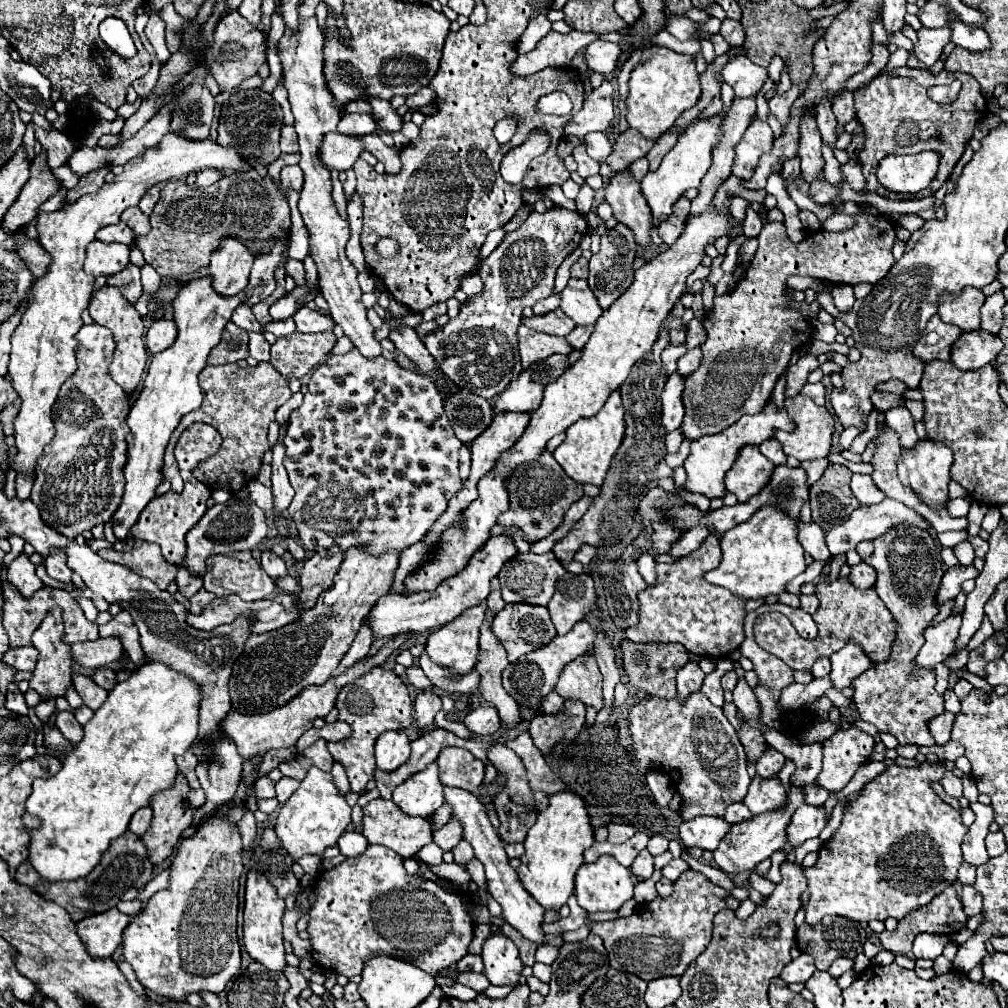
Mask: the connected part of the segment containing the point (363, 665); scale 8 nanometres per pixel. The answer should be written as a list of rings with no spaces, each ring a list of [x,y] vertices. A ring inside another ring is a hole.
[[[399,634],[395,640],[391,640],[389,644],[385,644],[385,646],[379,650],[377,656],[365,658],[365,660],[357,662],[353,668],[349,668],[349,670],[347,670],[345,674],[341,674],[339,678],[329,678],[327,684],[323,684],[323,686],[305,688],[297,698],[291,700],[291,704],[287,702],[283,708],[275,708],[273,712],[267,712],[267,714],[261,714],[261,716],[239,714],[239,712],[235,712],[235,710],[229,712],[229,714],[225,716],[225,720],[221,720],[221,734],[235,742],[239,756],[245,758],[245,760],[251,760],[253,756],[259,756],[259,758],[261,758],[261,756],[265,756],[269,750],[275,750],[275,748],[289,748],[289,746],[293,746],[293,744],[297,742],[297,738],[299,738],[305,730],[313,728],[313,720],[315,720],[315,718],[323,718],[323,716],[327,716],[327,714],[331,712],[331,708],[335,706],[337,694],[339,694],[339,690],[341,690],[345,684],[349,684],[349,682],[353,682],[355,678],[363,676],[363,672],[369,672],[371,668],[381,666],[381,664],[383,664],[403,642],[407,642],[409,638],[411,638],[411,634]]]

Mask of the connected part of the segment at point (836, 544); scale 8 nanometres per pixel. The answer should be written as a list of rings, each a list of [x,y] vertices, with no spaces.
[[[885,498],[885,500],[879,502],[879,504],[869,504],[869,506],[865,504],[865,506],[859,506],[859,508],[851,514],[851,518],[849,518],[845,524],[841,524],[841,526],[837,526],[837,528],[825,532],[825,540],[827,540],[827,546],[829,546],[829,550],[831,550],[833,556],[835,556],[835,554],[845,554],[847,550],[855,548],[859,542],[863,542],[863,540],[875,540],[875,538],[879,538],[879,536],[891,532],[891,528],[897,528],[899,524],[911,524],[911,526],[919,526],[919,528],[923,528],[923,530],[931,530],[931,524],[929,524],[923,516],[919,516],[915,510],[907,508],[905,504],[901,504],[901,502],[897,502],[897,500]]]

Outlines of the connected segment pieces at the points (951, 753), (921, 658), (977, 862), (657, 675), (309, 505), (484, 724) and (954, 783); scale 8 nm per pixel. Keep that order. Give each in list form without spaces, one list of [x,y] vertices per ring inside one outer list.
[[[949,740],[947,744],[941,744],[941,746],[931,746],[931,748],[921,748],[921,754],[937,754],[941,760],[951,760],[951,762],[955,762],[959,756],[963,756],[963,752],[965,752],[965,748],[959,744],[959,742],[955,742],[955,740]]]
[[[961,612],[945,618],[933,628],[927,628],[925,644],[915,658],[917,666],[935,668],[935,664],[943,662],[947,656],[955,652],[955,636],[959,634],[959,620],[963,620]]]
[[[971,802],[969,806],[977,818],[969,826],[969,832],[965,834],[963,860],[977,868],[989,860],[989,854],[985,848],[985,836],[989,834],[989,824],[993,822],[993,810],[985,804],[979,804],[979,802]]]
[[[623,642],[623,668],[629,678],[629,682],[635,688],[645,690],[647,694],[655,694],[661,698],[675,698],[675,674],[687,664],[687,650],[681,644],[635,644],[635,642]]]
[[[353,348],[343,356],[331,356],[323,364],[319,364],[319,368],[315,368],[307,386],[309,386],[309,392],[305,394],[303,404],[291,412],[287,436],[283,442],[285,444],[285,462],[283,464],[287,468],[291,486],[295,490],[295,498],[293,498],[291,506],[287,508],[285,516],[295,522],[297,538],[299,538],[301,546],[305,550],[317,552],[321,556],[343,554],[345,550],[349,550],[353,546],[361,546],[361,548],[365,548],[365,552],[369,552],[373,556],[381,556],[387,550],[403,550],[403,548],[409,548],[411,544],[419,542],[423,538],[423,534],[427,534],[427,530],[433,526],[433,522],[445,512],[447,502],[463,486],[463,480],[459,478],[459,468],[457,468],[461,444],[459,444],[451,424],[447,422],[447,416],[443,410],[443,398],[437,392],[435,384],[421,374],[399,368],[397,362],[391,362],[385,358],[369,360],[369,358],[361,356],[361,352],[357,348]]]
[[[477,708],[471,714],[465,716],[465,726],[469,728],[469,732],[477,734],[477,736],[493,736],[495,732],[499,732],[501,728],[501,720],[495,708]]]
[[[945,772],[939,782],[941,782],[941,786],[945,788],[947,794],[951,794],[955,798],[961,798],[961,794],[963,794],[961,792],[961,778],[957,778],[953,772]]]

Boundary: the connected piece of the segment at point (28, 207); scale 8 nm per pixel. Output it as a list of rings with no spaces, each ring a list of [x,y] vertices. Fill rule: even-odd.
[[[45,152],[37,154],[31,162],[31,176],[27,184],[21,188],[17,200],[9,208],[9,212],[3,216],[3,228],[11,236],[17,230],[23,230],[35,216],[37,208],[49,200],[55,192],[59,192],[61,184],[53,176],[51,168],[47,166]]]

